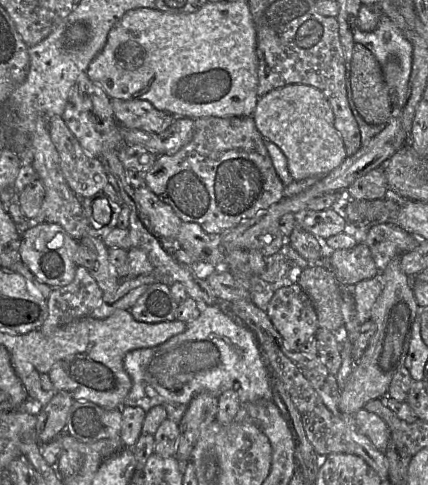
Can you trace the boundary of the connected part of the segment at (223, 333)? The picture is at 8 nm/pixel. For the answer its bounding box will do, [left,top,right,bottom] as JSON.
[121,300,272,424]

